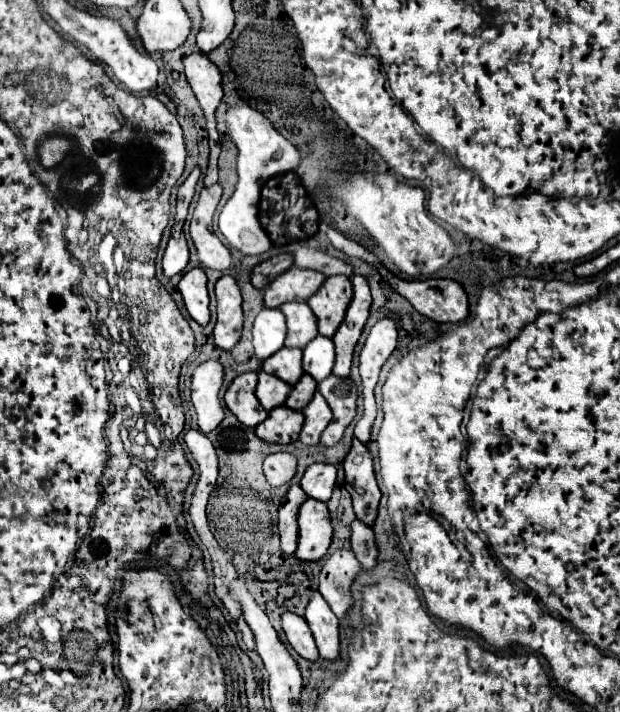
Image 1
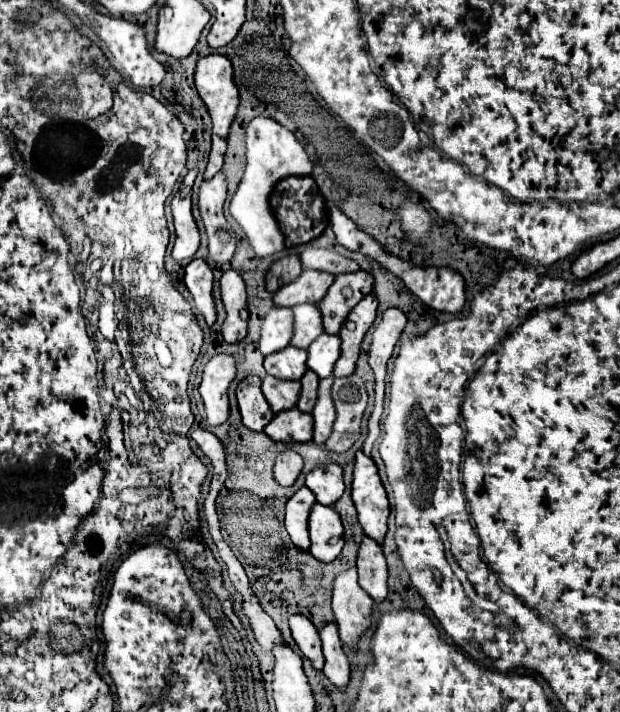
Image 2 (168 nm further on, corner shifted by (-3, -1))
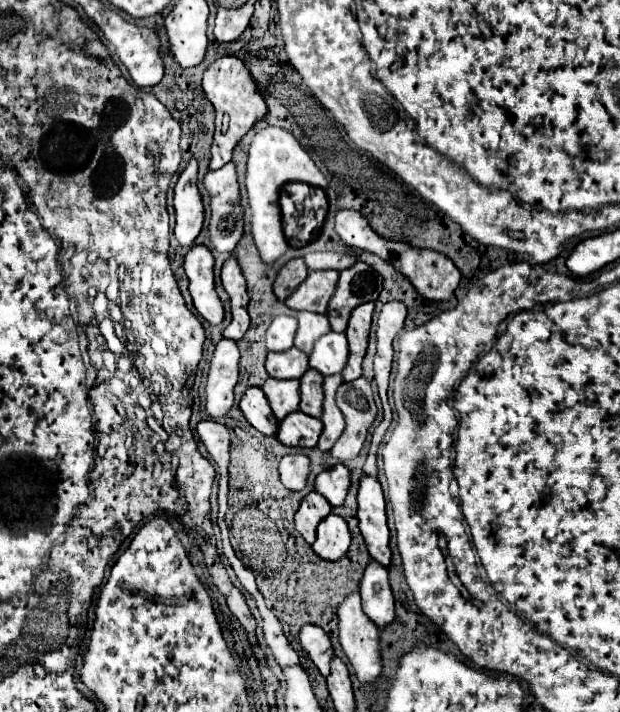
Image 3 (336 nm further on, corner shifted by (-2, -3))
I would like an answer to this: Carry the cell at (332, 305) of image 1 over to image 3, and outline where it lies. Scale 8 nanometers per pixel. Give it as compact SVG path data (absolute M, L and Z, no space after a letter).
M357 261L351 269L341 271L337 289L327 307L331 329L343 333L351 311L361 303L375 301L381 293L381 283L381 275L361 261Z

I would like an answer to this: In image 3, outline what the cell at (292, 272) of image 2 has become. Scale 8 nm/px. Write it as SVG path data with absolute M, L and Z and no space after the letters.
M301 257L285 263L273 283L273 293L277 295L277 299L285 301L285 297L289 297L293 293L293 289L297 289L297 285L301 285L305 281L307 273L309 273L309 269Z

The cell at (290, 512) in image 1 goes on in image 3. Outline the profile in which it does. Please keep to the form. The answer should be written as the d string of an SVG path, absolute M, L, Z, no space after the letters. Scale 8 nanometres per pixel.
M309 493L301 501L301 505L295 513L295 529L309 545L313 545L313 541L315 541L315 529L317 529L319 521L325 519L329 513L331 513L331 505L319 493Z

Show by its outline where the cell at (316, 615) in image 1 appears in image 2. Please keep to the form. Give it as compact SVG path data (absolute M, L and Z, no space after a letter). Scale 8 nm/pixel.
M326 623L320 629L320 637L322 637L324 657L326 657L324 675L332 681L332 685L336 685L338 689L344 689L350 681L350 665L348 665L348 657L342 651L338 627L334 623Z

